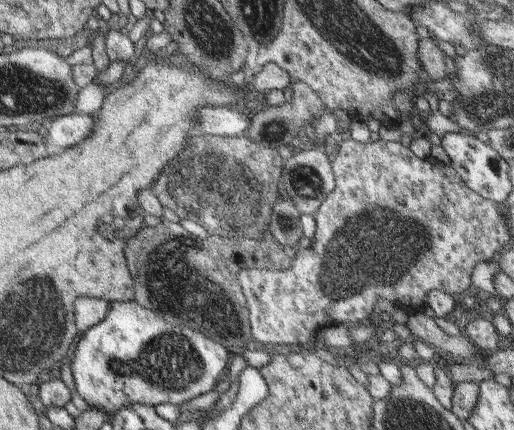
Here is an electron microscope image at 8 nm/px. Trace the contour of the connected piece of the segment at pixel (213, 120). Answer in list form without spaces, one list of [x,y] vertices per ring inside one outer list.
[[[204,108],[200,112],[200,128],[208,137],[242,138],[250,120],[234,108]]]

